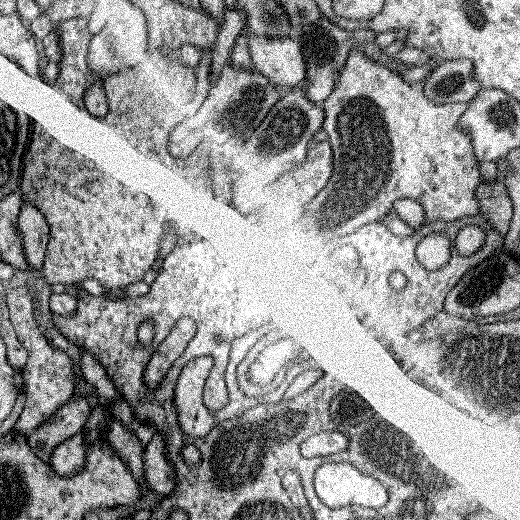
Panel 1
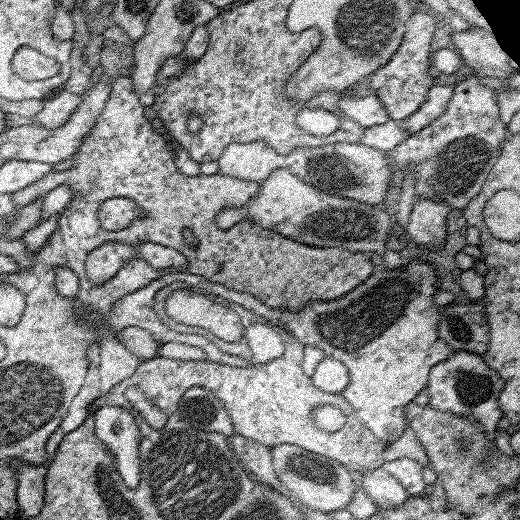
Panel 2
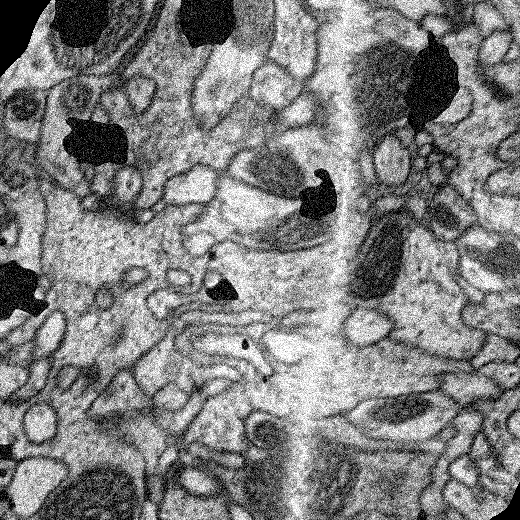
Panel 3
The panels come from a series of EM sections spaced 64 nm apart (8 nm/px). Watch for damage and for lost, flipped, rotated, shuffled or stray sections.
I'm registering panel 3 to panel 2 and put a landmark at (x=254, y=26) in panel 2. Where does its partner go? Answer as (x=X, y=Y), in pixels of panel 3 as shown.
(x=146, y=68)

